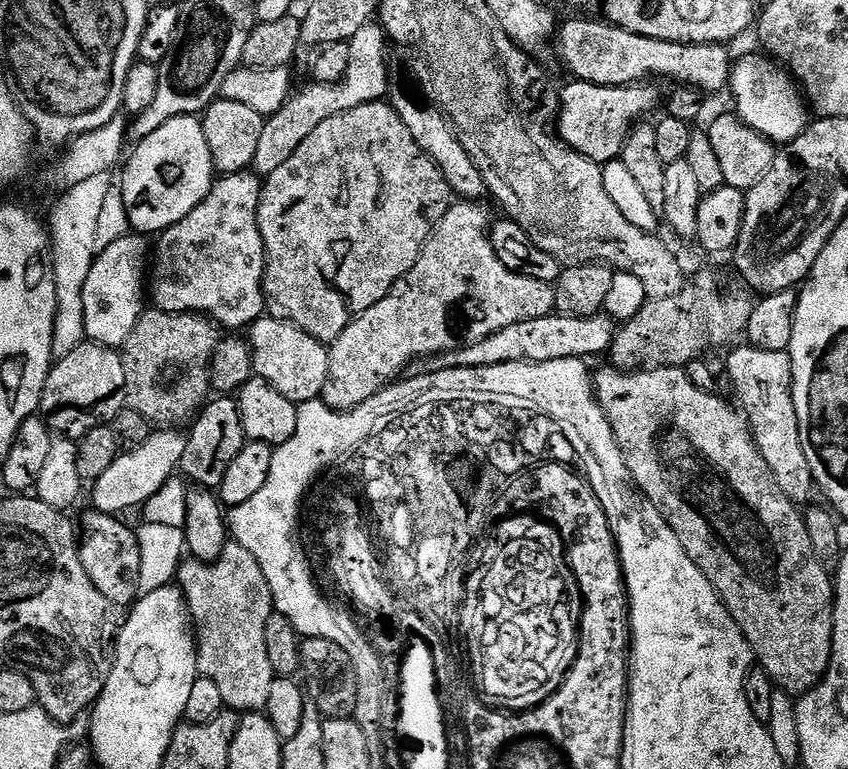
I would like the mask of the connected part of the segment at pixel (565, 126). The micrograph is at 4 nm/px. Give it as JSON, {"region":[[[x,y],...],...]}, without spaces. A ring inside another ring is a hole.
{"region":[[[578,79],[571,83],[560,92],[558,135],[575,152],[601,166],[623,153],[628,133],[645,118],[651,117],[648,115],[660,100],[660,92],[652,82],[630,84],[627,88],[607,88]]]}

